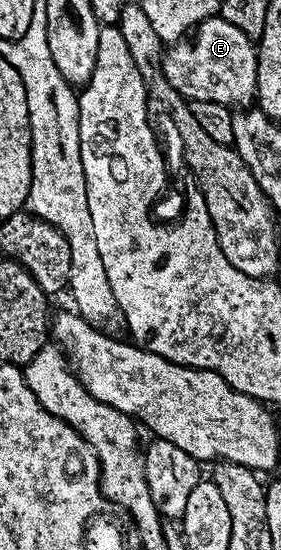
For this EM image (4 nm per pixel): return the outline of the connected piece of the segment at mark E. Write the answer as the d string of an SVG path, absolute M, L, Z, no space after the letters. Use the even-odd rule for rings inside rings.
M219 16L204 19L195 27L191 38L192 46L188 40L181 40L171 43L163 51L161 70L170 84L189 103L212 100L214 104L229 108L247 107L256 97L257 43L248 38L242 28L234 28L234 24ZM208 78L216 82L216 94L208 91Z

